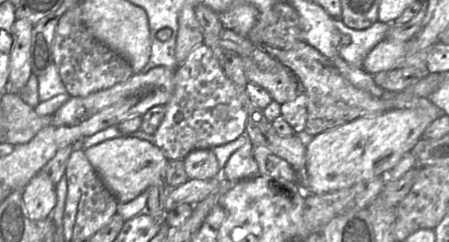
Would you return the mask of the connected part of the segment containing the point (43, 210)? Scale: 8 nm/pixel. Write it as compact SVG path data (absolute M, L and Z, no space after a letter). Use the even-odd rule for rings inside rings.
M43 171L34 176L23 190L23 202L31 220L49 218L55 208L56 186Z

